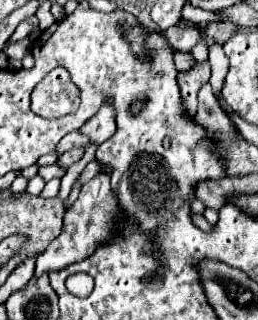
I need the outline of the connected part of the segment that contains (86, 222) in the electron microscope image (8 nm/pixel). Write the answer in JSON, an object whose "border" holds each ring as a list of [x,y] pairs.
{"border":[[[100,171],[94,179],[90,179],[82,189],[80,195],[76,199],[76,203],[66,211],[64,215],[64,229],[60,233],[60,237],[56,237],[48,249],[44,253],[40,253],[36,257],[36,269],[34,269],[34,277],[40,277],[42,273],[52,273],[52,271],[60,271],[72,263],[78,263],[82,259],[86,259],[88,255],[92,255],[92,251],[104,243],[114,227],[114,219],[118,215],[118,203],[112,195],[110,189],[110,175],[106,171]]]}

